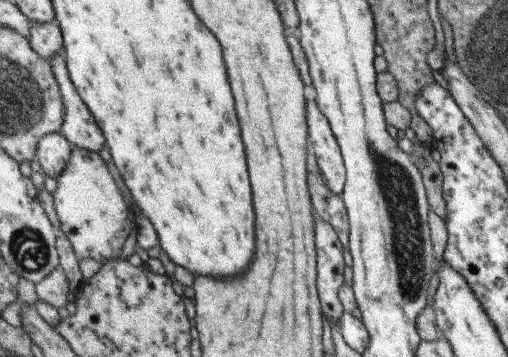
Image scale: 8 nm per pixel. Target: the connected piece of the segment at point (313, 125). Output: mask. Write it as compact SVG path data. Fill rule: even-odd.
M308 100L304 106L305 122L309 128L309 142L315 156L316 164L323 176L325 186L340 196L344 178L345 168L337 146L335 137L332 135L327 119L319 112L314 100Z

